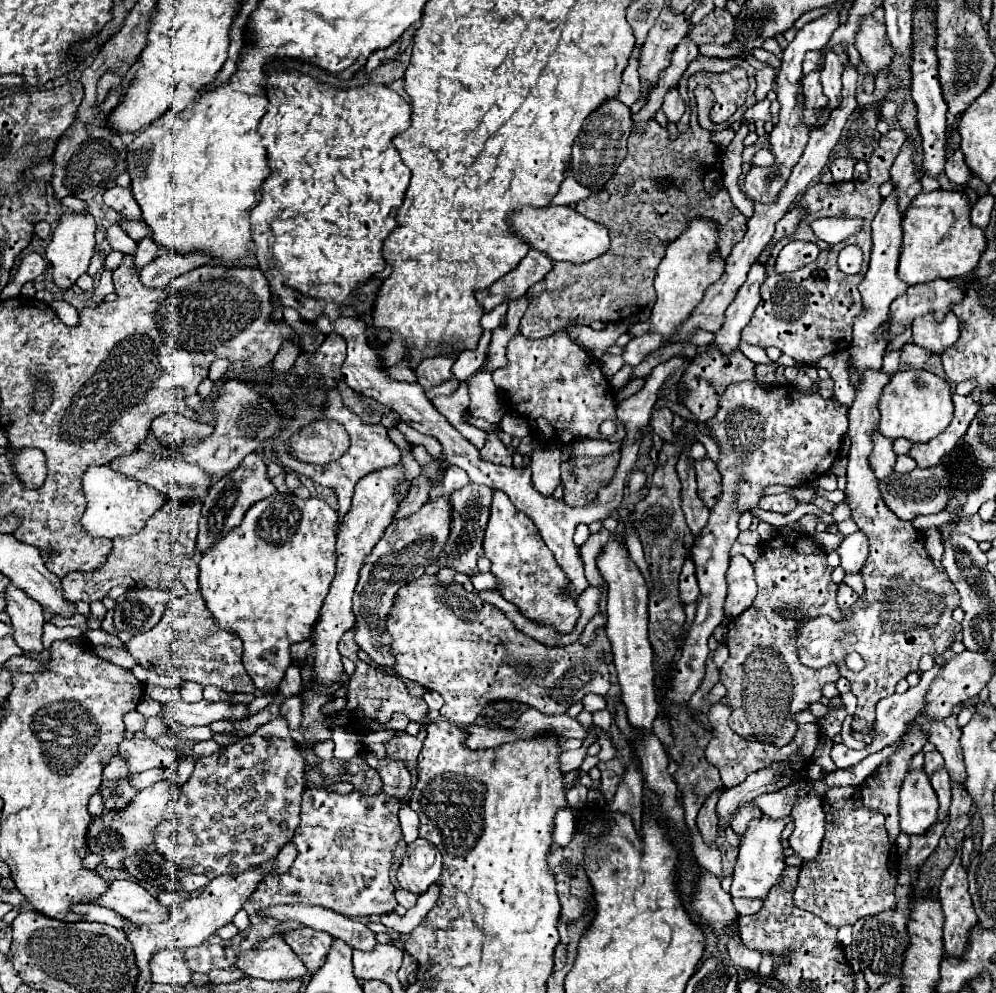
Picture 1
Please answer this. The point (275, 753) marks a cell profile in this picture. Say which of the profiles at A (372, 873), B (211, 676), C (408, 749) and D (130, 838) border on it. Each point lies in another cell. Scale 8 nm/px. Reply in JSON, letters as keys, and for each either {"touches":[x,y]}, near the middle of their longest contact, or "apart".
{"A":{"touches":[299,814]},"B":"apart","C":"apart","D":{"touches":[164,818]}}

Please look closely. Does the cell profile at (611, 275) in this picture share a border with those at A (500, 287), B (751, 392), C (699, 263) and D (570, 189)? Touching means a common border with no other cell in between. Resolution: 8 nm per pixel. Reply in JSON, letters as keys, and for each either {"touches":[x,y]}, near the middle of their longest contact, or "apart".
{"A":{"touches":[541,279]},"B":"apart","C":{"touches":[677,237]},"D":{"touches":[589,197]}}

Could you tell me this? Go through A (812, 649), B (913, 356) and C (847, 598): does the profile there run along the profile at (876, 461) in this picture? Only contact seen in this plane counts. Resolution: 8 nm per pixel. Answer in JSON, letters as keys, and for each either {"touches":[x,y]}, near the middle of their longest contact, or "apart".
{"A":{"touches":[869,456]},"B":"apart","C":"apart"}

